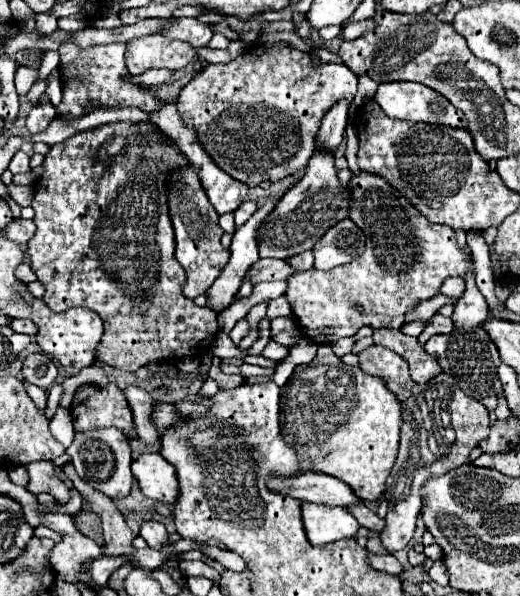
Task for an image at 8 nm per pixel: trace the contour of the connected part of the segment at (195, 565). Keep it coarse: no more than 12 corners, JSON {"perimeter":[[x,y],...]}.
{"perimeter":[[179,562],[185,576],[215,578],[217,570],[205,562]]}

